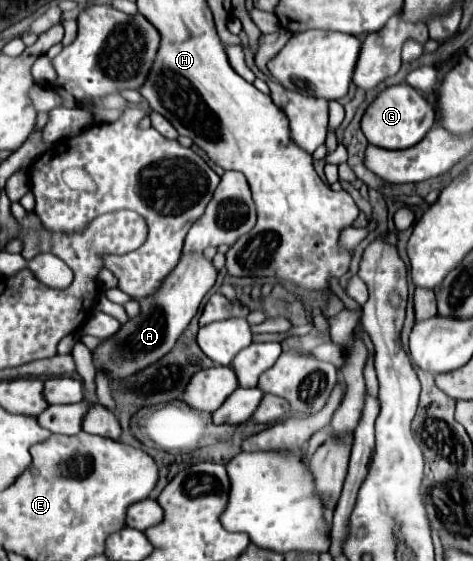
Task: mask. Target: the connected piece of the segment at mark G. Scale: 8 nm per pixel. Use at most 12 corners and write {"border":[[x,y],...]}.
{"border":[[386,88],[360,126],[370,144],[402,150],[436,122],[424,94]]}

